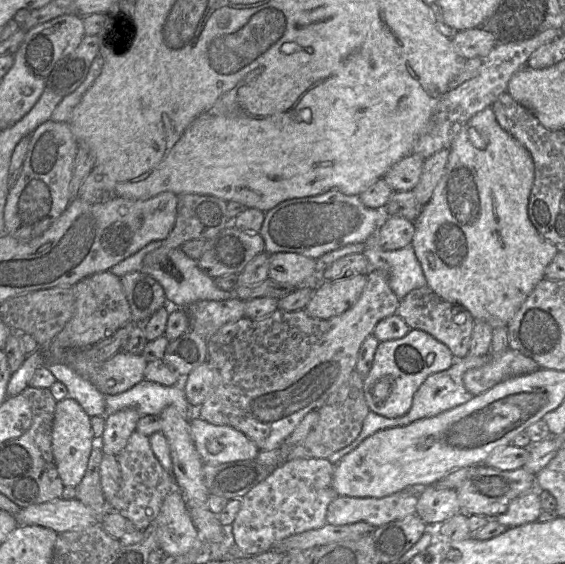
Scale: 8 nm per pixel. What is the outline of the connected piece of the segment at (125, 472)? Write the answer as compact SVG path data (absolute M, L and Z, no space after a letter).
M134 431L125 448L115 457L121 471L121 485L116 496L108 502L109 509L129 519L138 530L147 529L158 516L167 495L180 488L154 455L148 436Z

